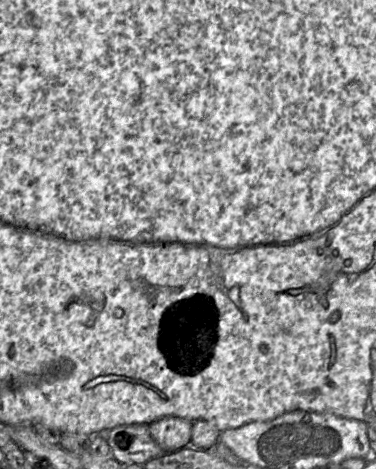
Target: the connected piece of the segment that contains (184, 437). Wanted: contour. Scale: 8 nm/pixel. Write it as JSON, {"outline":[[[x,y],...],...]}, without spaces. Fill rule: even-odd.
{"outline":[[[166,416],[148,425],[153,440],[165,453],[173,453],[191,444],[192,425],[195,421]]]}

